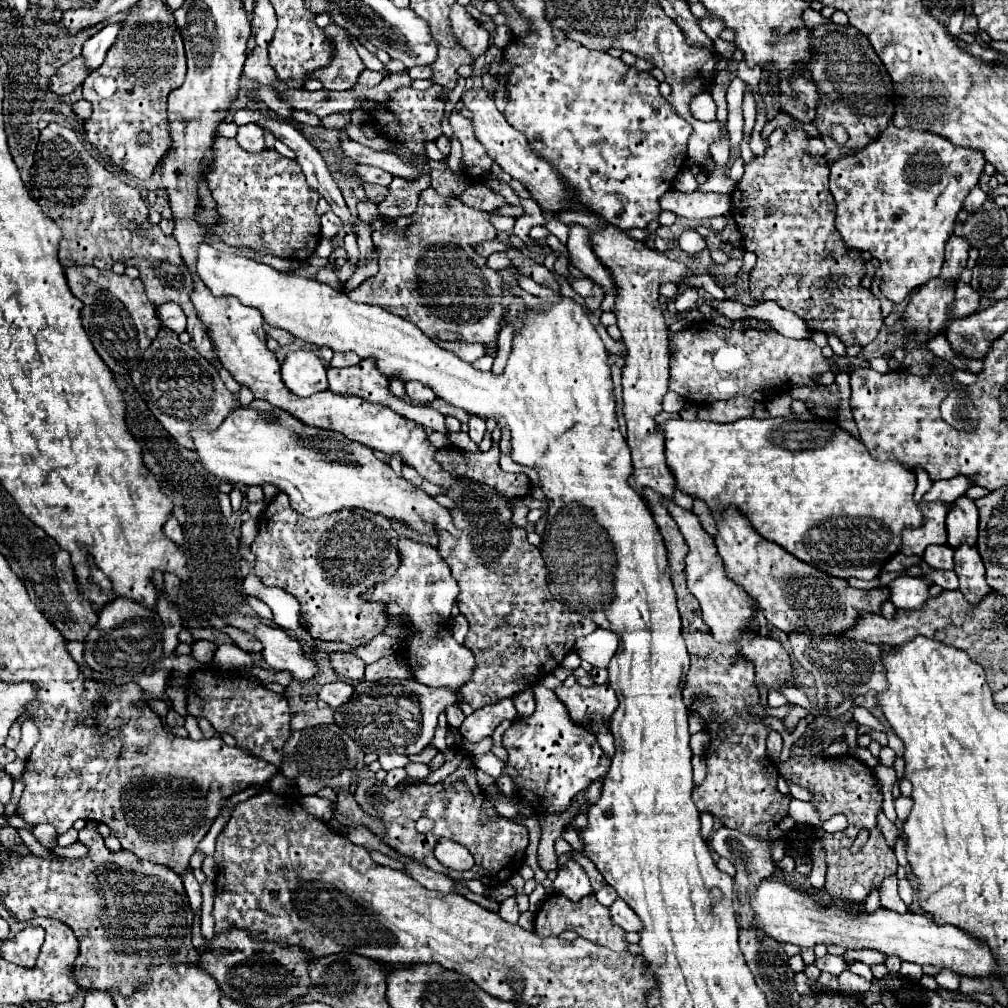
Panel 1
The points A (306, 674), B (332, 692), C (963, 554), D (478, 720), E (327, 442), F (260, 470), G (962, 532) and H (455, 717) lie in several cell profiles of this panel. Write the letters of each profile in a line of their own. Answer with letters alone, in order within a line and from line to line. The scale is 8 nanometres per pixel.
A
B
C
D
E F
G
H

